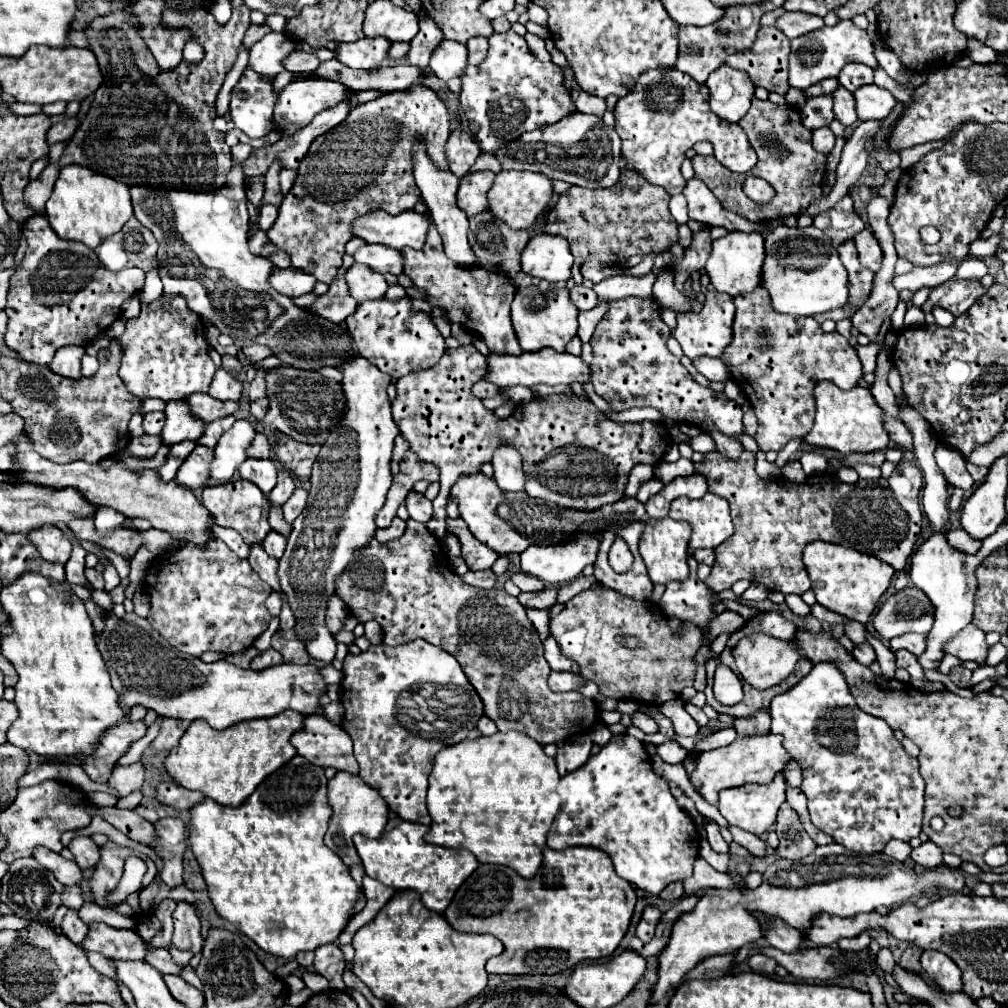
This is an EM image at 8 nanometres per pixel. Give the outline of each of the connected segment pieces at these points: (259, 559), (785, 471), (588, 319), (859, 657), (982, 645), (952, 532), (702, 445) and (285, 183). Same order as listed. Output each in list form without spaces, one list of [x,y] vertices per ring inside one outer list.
[[[258,543],[250,545],[250,557],[248,557],[248,561],[250,561],[250,567],[260,575],[262,581],[266,581],[272,589],[280,591],[280,587],[276,583],[276,559],[268,557],[262,545],[258,545]]]
[[[788,461],[784,467],[782,467],[782,475],[792,481],[792,483],[802,483],[806,479],[802,467],[800,467],[800,461]]]
[[[602,301],[598,307],[594,307],[592,311],[582,311],[578,315],[578,321],[580,321],[580,327],[578,327],[578,337],[586,343],[590,337],[592,337],[592,331],[596,329],[596,325],[604,319],[606,311],[610,307],[610,301]]]
[[[868,643],[854,645],[854,651],[852,651],[852,655],[854,655],[854,657],[856,657],[856,661],[860,661],[862,665],[870,665],[870,663],[876,659],[876,655],[874,655],[874,649],[872,649]]]
[[[970,623],[968,627],[964,627],[964,631],[960,631],[960,635],[956,635],[956,639],[952,639],[944,645],[944,651],[950,655],[956,655],[962,661],[984,663],[988,645],[986,645],[984,633],[980,629],[976,629],[976,625]]]
[[[958,527],[948,529],[948,543],[952,543],[952,547],[964,553],[976,553],[982,547],[980,539],[972,539],[964,529],[958,529]]]
[[[700,433],[698,437],[692,437],[692,439],[688,441],[688,445],[690,445],[694,451],[704,453],[704,455],[716,451],[716,443],[714,443],[714,439],[712,439],[710,435],[706,435],[706,433]]]
[[[282,169],[280,171],[280,191],[282,191],[282,195],[286,195],[286,191],[292,189],[292,179],[294,177],[296,177],[296,171],[292,171],[292,169]]]

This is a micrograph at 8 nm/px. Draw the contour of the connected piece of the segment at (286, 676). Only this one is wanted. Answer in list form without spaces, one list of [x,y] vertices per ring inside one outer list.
[[[126,613],[122,619],[110,615],[104,635],[96,637],[96,643],[110,669],[112,687],[120,693],[124,707],[140,703],[162,717],[186,721],[204,719],[212,729],[226,729],[246,719],[274,717],[288,709],[314,715],[320,709],[320,697],[326,695],[326,681],[312,663],[302,667],[282,663],[264,671],[240,669],[226,661],[204,663],[198,657],[180,655],[180,651],[136,613]]]

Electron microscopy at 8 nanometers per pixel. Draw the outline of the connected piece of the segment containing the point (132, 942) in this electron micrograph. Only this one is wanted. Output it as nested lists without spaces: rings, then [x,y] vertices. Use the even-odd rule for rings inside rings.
[[[92,923],[88,935],[82,941],[84,951],[96,951],[108,955],[110,959],[126,961],[126,959],[144,959],[146,943],[132,929],[114,929],[106,923]]]

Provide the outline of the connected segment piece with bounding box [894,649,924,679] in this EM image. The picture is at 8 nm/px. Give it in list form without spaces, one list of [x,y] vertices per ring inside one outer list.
[[[898,649],[894,655],[896,655],[898,667],[906,669],[906,671],[912,675],[912,679],[924,679],[924,669],[920,667],[916,655],[912,655],[912,653],[906,651],[906,649]]]

